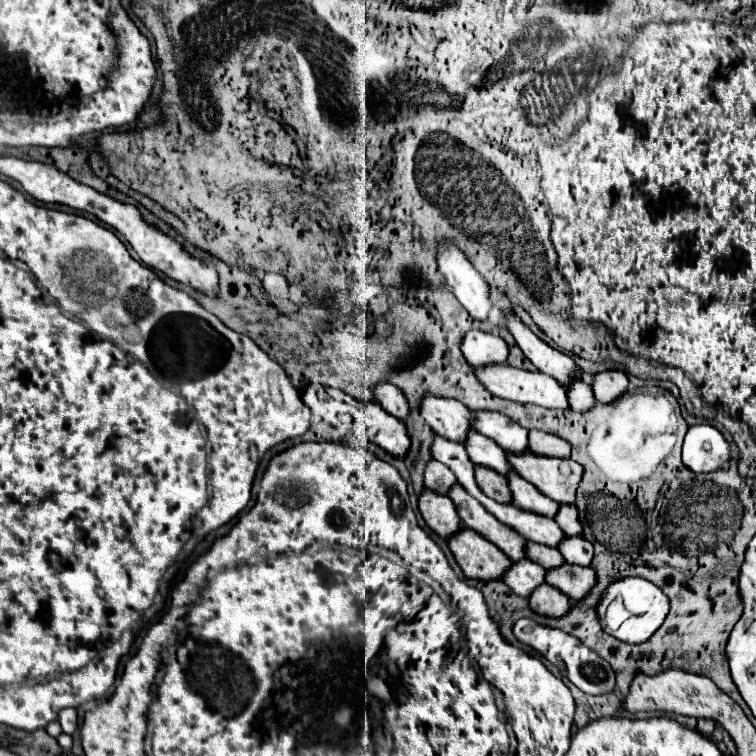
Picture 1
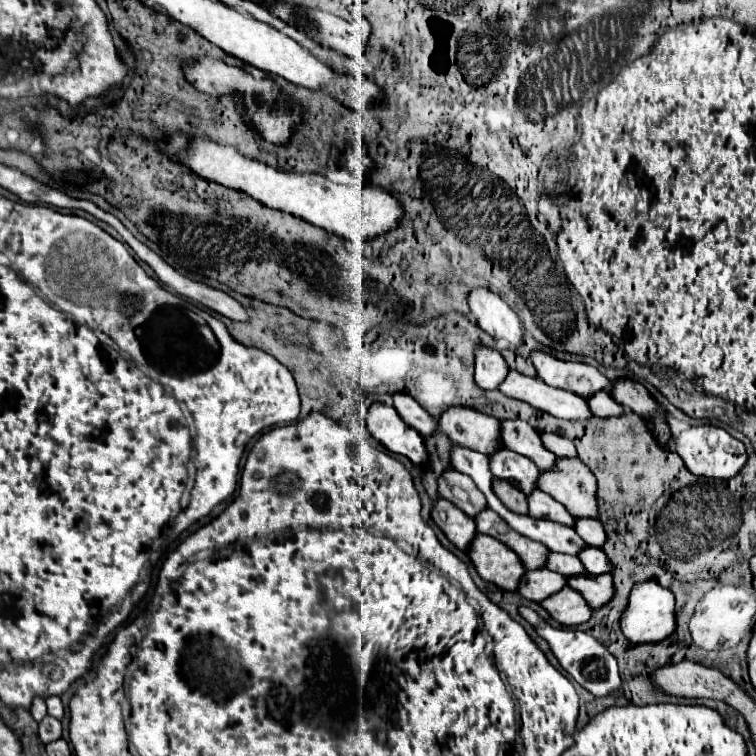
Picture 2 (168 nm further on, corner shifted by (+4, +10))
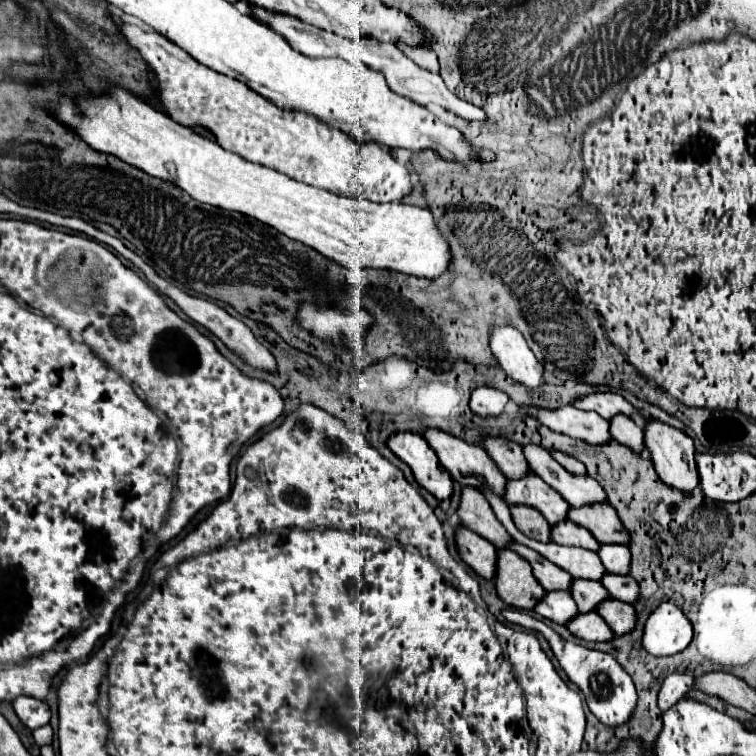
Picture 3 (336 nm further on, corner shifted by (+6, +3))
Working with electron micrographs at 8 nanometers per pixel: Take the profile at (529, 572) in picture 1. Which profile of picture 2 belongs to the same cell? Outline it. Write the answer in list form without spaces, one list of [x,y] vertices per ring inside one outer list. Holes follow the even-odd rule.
[[[547,568],[543,570],[527,570],[519,582],[517,592],[533,602],[541,602],[543,598],[547,598],[549,594],[555,594],[557,590],[561,590],[565,584],[565,576],[551,572]]]

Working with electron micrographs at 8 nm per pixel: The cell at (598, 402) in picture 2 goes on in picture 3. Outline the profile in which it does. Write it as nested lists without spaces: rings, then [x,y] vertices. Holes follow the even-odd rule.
[[[617,415],[611,419],[611,435],[615,441],[627,445],[629,449],[633,449],[635,453],[643,453],[645,451],[645,443],[643,443],[643,427],[639,427],[633,419],[629,419],[627,415]]]

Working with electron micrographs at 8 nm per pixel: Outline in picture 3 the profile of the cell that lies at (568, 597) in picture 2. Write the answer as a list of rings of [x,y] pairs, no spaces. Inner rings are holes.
[[[581,613],[573,621],[567,623],[567,629],[583,641],[597,643],[597,641],[613,641],[615,639],[615,633],[603,621],[603,617],[599,617],[599,613]]]

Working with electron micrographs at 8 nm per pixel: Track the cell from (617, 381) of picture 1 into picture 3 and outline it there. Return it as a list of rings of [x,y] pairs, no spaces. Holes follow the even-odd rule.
[[[647,421],[645,445],[655,465],[655,471],[663,483],[667,483],[673,489],[681,489],[683,493],[693,493],[699,487],[699,471],[695,469],[695,447],[691,437],[687,437],[683,431],[671,425],[665,425],[661,421]]]

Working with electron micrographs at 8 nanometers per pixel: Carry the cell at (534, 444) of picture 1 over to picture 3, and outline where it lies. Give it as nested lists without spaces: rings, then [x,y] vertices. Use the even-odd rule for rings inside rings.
[[[551,451],[551,455],[553,455],[553,459],[555,459],[557,463],[561,463],[569,473],[573,473],[573,475],[587,475],[585,465],[583,465],[581,461],[577,461],[575,457],[569,457],[569,455],[559,453],[559,451]]]

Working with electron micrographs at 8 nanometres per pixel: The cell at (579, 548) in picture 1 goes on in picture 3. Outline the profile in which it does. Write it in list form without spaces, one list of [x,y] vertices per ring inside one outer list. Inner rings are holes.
[[[607,573],[603,577],[603,587],[611,593],[611,597],[619,599],[619,601],[627,601],[627,603],[637,603],[641,593],[639,593],[639,585],[633,577],[623,577],[623,575],[613,575]]]

